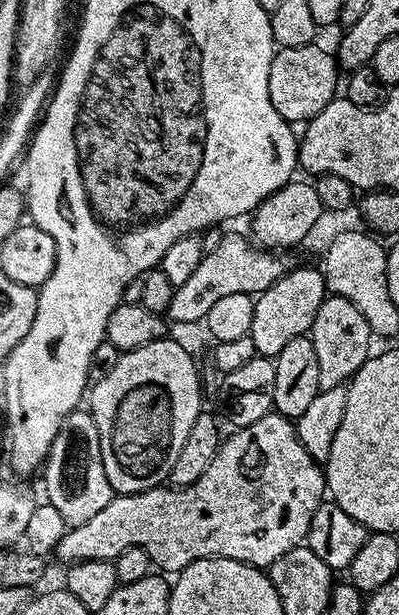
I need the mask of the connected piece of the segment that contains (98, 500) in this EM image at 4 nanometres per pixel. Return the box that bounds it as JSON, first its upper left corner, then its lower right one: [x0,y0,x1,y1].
[45,409,116,527]

